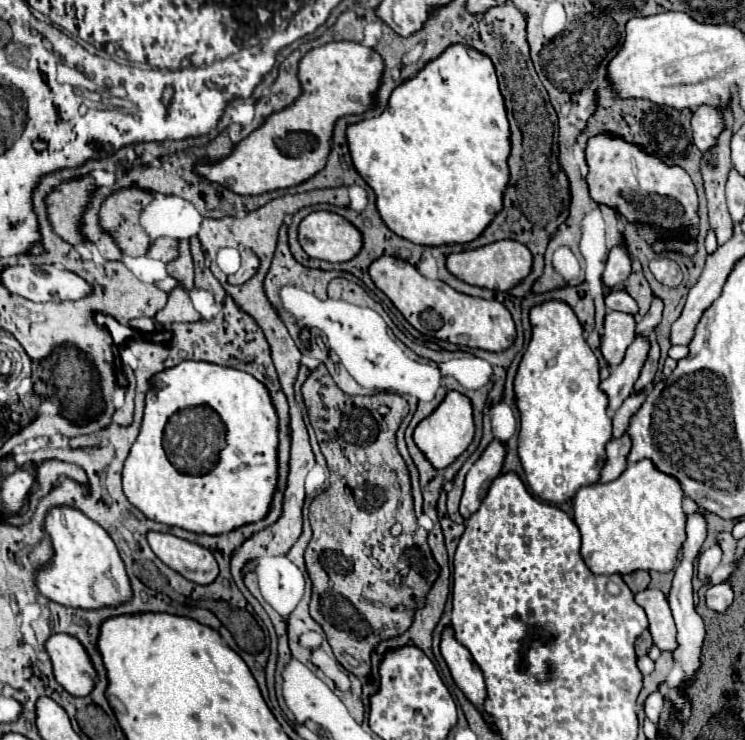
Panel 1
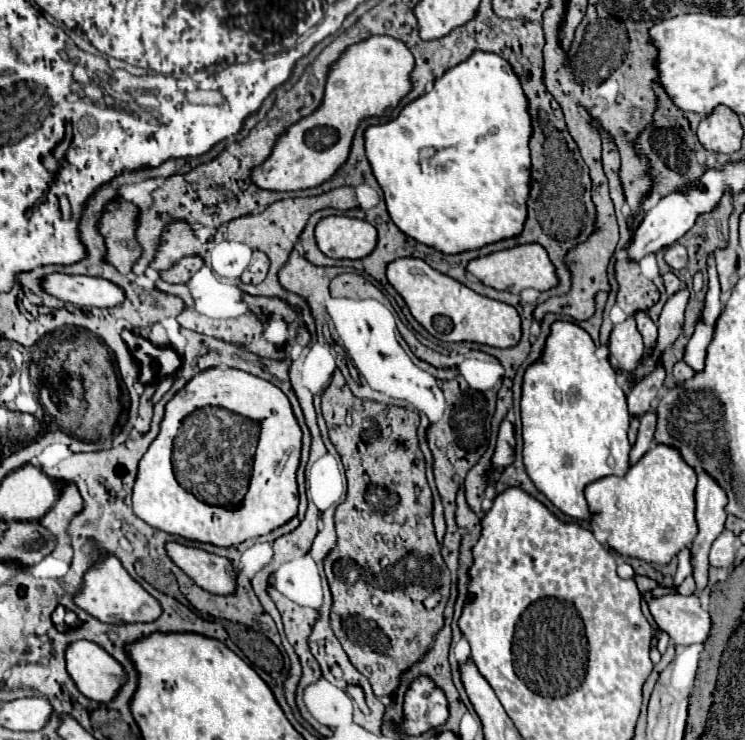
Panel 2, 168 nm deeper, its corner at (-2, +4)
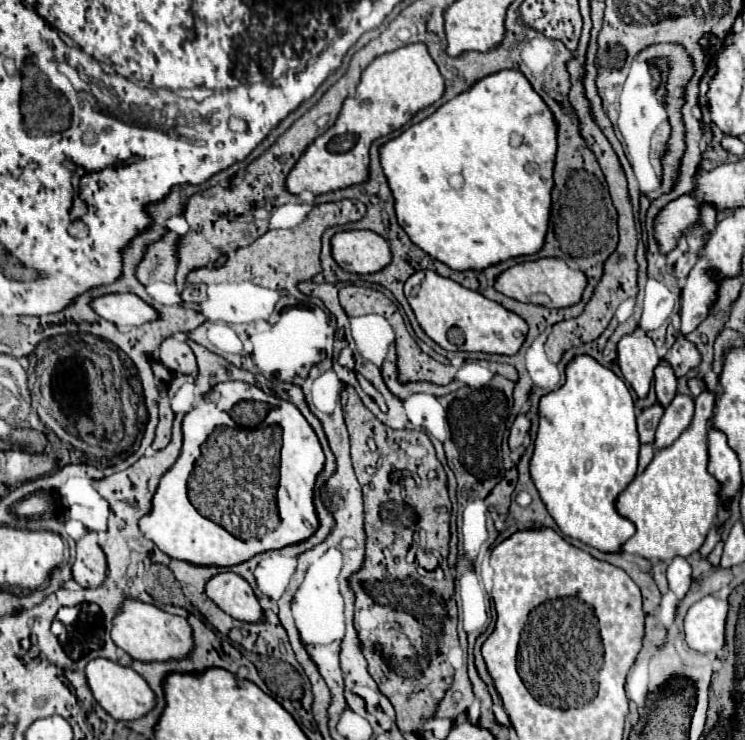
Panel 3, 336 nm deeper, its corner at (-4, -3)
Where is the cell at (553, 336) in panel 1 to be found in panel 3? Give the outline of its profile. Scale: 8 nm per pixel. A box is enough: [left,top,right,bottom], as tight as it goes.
[531,355,639,551]

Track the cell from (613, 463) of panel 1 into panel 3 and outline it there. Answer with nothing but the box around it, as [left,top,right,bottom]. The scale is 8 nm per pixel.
[653,395,693,449]

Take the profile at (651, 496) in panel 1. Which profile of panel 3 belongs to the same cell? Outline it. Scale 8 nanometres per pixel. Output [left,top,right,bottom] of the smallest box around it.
[617,387,719,561]

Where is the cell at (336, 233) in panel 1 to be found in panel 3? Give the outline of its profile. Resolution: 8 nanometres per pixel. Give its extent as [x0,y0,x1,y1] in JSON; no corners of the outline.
[331,231,391,273]

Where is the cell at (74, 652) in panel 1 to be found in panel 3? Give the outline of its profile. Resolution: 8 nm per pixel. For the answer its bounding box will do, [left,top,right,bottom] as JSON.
[85,659,155,721]

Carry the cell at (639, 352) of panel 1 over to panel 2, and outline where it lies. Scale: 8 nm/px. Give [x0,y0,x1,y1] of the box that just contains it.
[645,288,689,366]

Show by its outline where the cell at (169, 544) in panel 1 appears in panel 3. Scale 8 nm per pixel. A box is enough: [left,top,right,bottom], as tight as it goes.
[205,571,263,623]

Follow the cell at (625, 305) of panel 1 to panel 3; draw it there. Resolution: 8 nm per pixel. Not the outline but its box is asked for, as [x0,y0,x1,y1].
[655,359,677,407]

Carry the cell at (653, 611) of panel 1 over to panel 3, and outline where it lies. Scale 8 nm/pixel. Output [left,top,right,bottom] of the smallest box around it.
[685,597,727,653]

